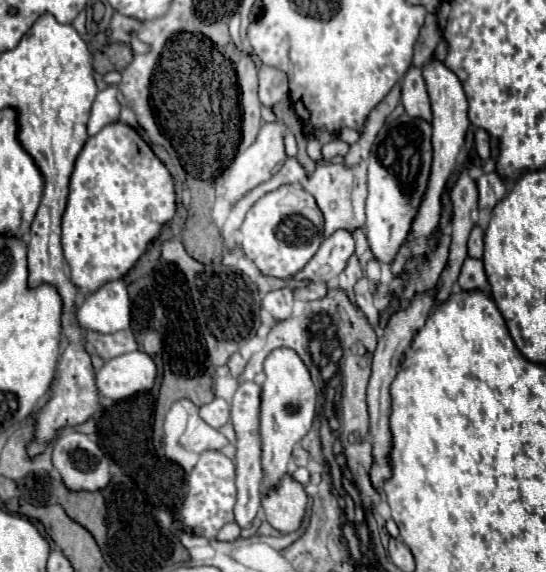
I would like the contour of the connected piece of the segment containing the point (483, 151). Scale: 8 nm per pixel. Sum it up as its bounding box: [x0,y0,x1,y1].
[475,128,491,158]

